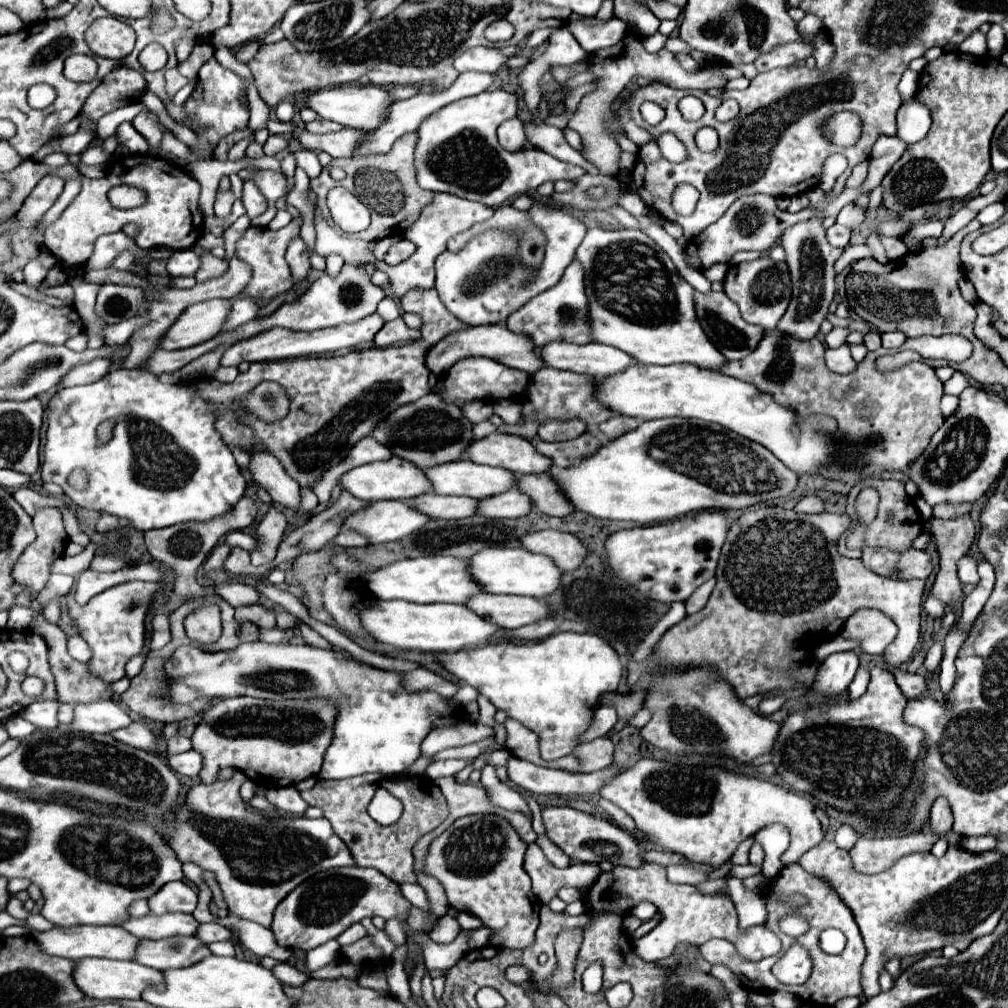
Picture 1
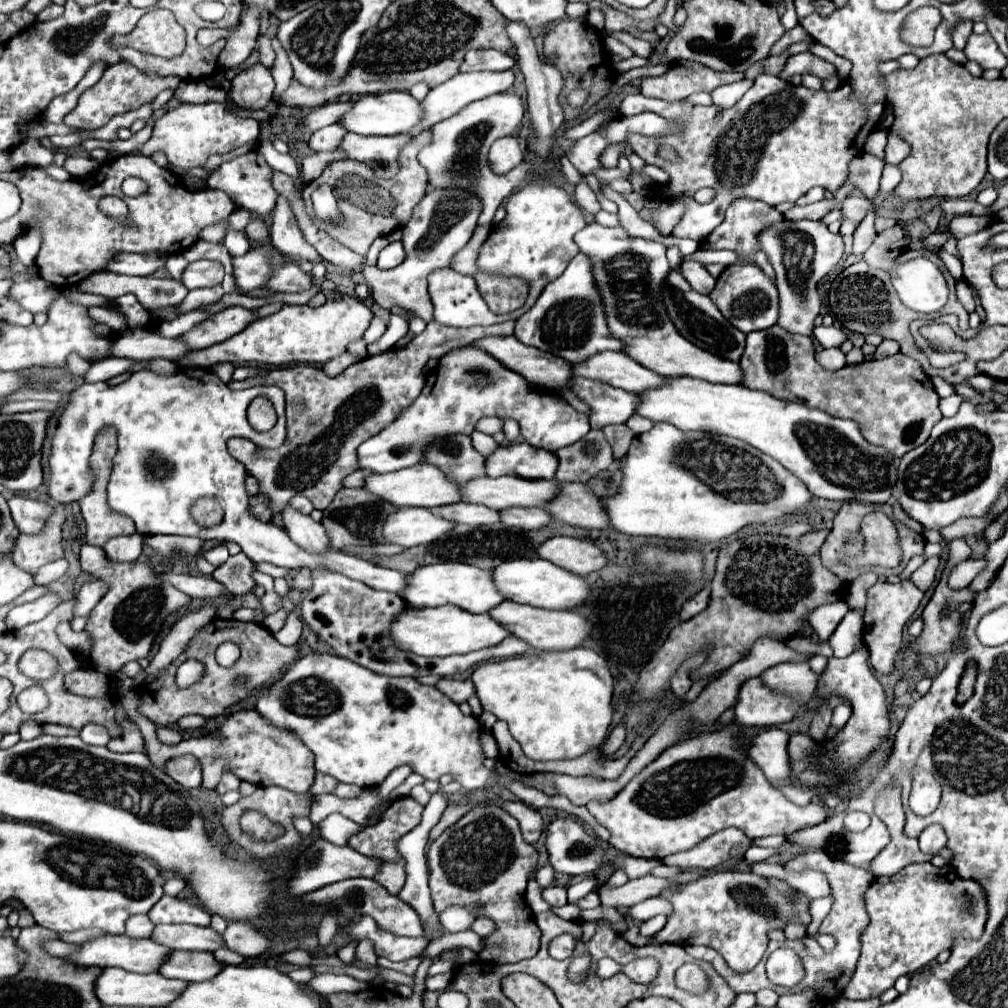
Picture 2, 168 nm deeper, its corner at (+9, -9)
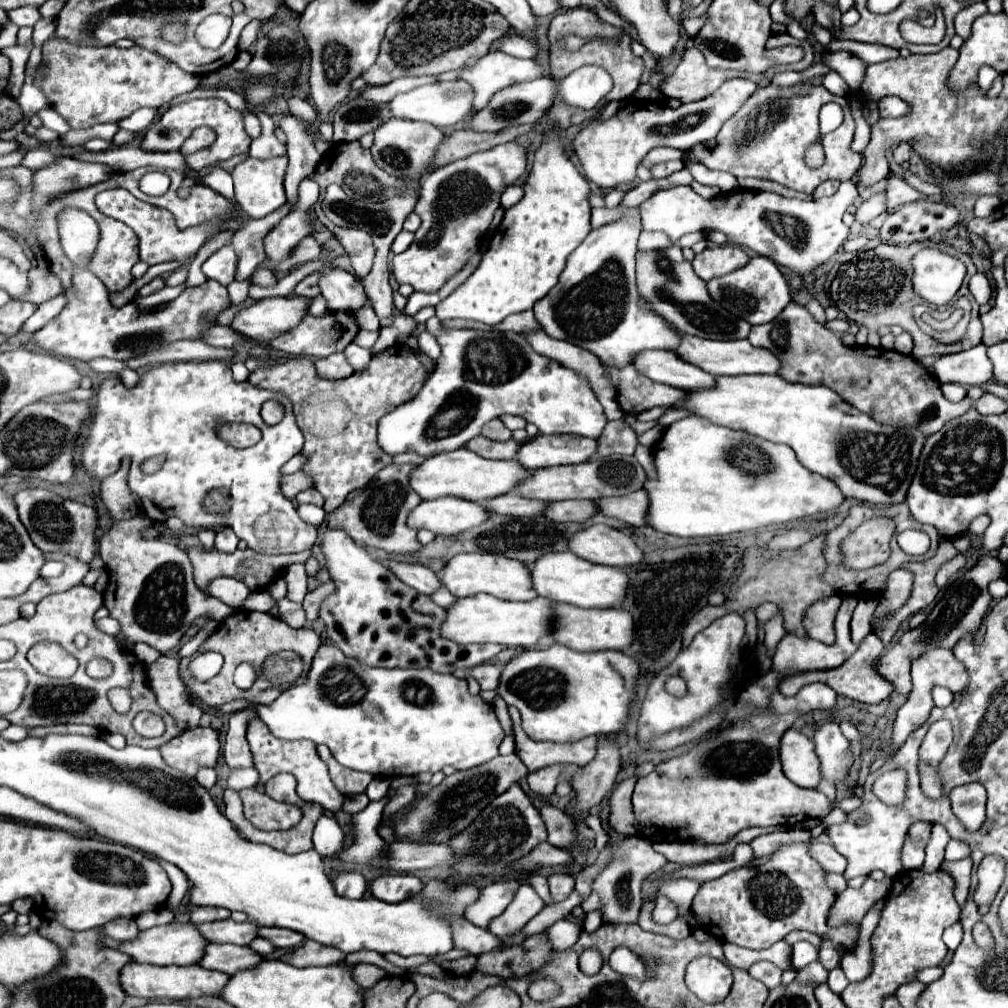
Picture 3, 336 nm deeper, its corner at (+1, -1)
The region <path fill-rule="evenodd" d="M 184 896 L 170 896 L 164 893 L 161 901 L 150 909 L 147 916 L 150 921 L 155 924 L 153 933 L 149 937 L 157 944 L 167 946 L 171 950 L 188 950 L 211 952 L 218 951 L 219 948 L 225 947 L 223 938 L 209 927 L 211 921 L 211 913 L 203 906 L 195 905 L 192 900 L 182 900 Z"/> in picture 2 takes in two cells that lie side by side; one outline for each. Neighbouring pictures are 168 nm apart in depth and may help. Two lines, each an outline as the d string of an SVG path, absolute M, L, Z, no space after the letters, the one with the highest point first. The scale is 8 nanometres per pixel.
M164 893L161 901L157 902L157 905L150 909L147 916L150 917L150 921L155 925L170 925L170 924L190 924L200 927L206 927L210 925L211 913L207 911L203 906L195 905L192 900L182 900L184 896L170 896Z
M190 924L155 925L149 937L157 944L171 950L211 952L225 947L221 935L209 926L200 927Z

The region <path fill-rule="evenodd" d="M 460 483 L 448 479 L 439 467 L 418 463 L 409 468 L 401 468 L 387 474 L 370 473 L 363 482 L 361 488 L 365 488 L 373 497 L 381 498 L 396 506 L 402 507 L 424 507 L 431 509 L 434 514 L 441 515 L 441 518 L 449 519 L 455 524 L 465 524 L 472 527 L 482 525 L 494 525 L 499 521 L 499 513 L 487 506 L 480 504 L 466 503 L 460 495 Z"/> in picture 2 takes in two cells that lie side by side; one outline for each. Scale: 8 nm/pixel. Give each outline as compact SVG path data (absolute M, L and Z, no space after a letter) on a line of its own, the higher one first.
M422 461L418 465L401 468L401 470L387 474L370 473L361 488L365 488L373 497L381 498L392 506L396 506L395 508L424 507L432 509L462 501L460 486L460 483L448 479L439 467L425 464Z
M463 501L435 507L431 511L436 515L441 515L441 518L449 519L449 522L453 522L454 525L465 524L478 527L482 525L494 525L494 523L498 523L499 521L499 513L496 510L491 510L491 508L480 504Z

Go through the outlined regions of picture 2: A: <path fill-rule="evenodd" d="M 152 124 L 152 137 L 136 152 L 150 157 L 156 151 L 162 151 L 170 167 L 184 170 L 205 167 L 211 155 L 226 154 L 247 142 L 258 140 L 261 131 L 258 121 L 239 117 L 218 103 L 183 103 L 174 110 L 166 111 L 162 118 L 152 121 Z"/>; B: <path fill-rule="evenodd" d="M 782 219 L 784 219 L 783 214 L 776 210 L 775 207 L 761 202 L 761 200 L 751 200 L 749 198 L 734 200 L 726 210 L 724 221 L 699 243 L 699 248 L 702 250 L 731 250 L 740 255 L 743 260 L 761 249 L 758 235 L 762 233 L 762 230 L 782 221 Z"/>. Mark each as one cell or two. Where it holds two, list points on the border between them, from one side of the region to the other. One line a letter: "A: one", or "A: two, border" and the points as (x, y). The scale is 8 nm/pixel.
A: one
B: one

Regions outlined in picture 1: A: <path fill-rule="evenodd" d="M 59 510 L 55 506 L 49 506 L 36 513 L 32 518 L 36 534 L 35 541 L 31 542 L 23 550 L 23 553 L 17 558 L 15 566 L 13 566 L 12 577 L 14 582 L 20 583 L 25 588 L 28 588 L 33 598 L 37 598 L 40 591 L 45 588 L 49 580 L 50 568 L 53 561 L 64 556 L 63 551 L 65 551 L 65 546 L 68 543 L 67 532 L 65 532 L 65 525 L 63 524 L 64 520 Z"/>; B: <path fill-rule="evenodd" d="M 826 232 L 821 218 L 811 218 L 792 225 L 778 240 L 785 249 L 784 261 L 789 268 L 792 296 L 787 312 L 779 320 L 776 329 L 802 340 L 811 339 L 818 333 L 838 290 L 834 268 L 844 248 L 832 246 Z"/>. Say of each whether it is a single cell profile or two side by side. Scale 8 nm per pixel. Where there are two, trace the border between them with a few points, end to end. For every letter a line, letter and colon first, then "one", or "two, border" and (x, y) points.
A: one
B: one

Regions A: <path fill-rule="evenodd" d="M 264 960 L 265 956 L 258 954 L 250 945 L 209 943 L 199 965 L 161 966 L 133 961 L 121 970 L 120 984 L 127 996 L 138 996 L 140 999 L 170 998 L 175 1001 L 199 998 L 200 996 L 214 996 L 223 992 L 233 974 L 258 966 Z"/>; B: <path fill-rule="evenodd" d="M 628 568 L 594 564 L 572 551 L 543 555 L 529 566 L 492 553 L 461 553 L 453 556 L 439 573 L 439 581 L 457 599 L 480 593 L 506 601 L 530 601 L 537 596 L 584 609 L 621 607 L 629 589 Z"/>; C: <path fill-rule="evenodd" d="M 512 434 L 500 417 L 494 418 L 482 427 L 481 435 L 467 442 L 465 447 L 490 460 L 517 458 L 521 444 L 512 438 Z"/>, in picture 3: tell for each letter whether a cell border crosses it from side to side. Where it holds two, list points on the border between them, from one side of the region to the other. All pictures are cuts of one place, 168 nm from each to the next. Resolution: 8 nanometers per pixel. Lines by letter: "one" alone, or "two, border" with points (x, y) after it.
A: two, border (199, 965), (208, 969), (222, 971), (230, 976)
B: two, border (530, 566), (532, 586), (538, 595)
C: two, border (481, 435), (494, 440), (505, 440), (511, 437)

